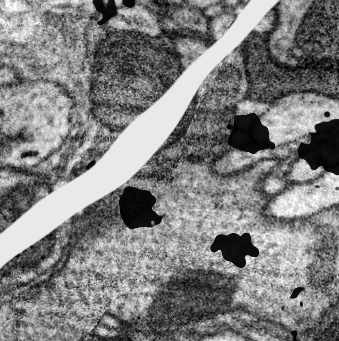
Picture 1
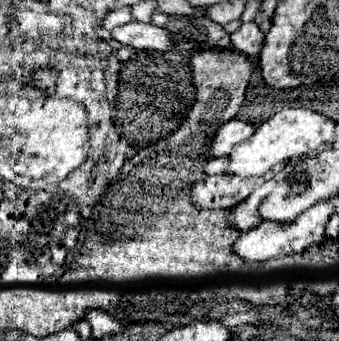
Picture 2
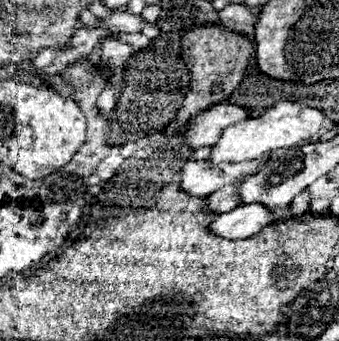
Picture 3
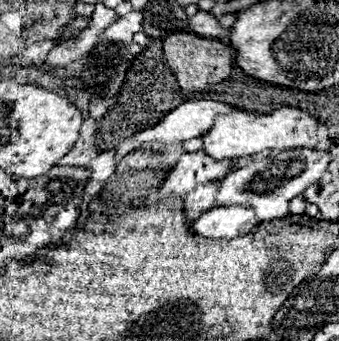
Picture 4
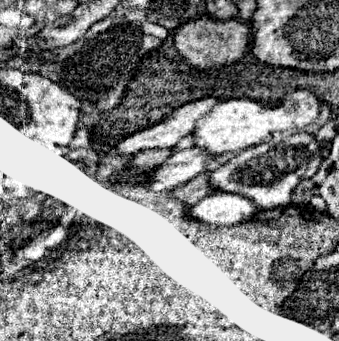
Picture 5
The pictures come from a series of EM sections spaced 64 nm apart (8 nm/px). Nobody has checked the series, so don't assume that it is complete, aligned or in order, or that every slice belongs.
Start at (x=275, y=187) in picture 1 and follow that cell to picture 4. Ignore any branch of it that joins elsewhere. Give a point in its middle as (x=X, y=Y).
(x=195, y=204)

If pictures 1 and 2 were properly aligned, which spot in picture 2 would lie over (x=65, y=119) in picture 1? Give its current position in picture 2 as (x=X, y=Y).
(x=88, y=132)

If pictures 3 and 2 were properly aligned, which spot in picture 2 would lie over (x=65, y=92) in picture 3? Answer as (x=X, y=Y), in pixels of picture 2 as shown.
(x=65, y=104)

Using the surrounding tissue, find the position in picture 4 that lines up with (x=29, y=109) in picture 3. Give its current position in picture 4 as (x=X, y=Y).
(x=28, y=110)

